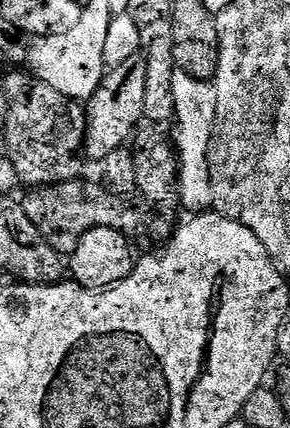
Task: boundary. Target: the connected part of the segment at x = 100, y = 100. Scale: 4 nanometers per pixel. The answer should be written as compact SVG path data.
M143 54L129 57L128 60L122 61L122 65L105 70L104 80L86 100L84 154L89 160L99 161L110 157L114 149L125 146L135 136L136 126L144 118L145 97L146 61Z

